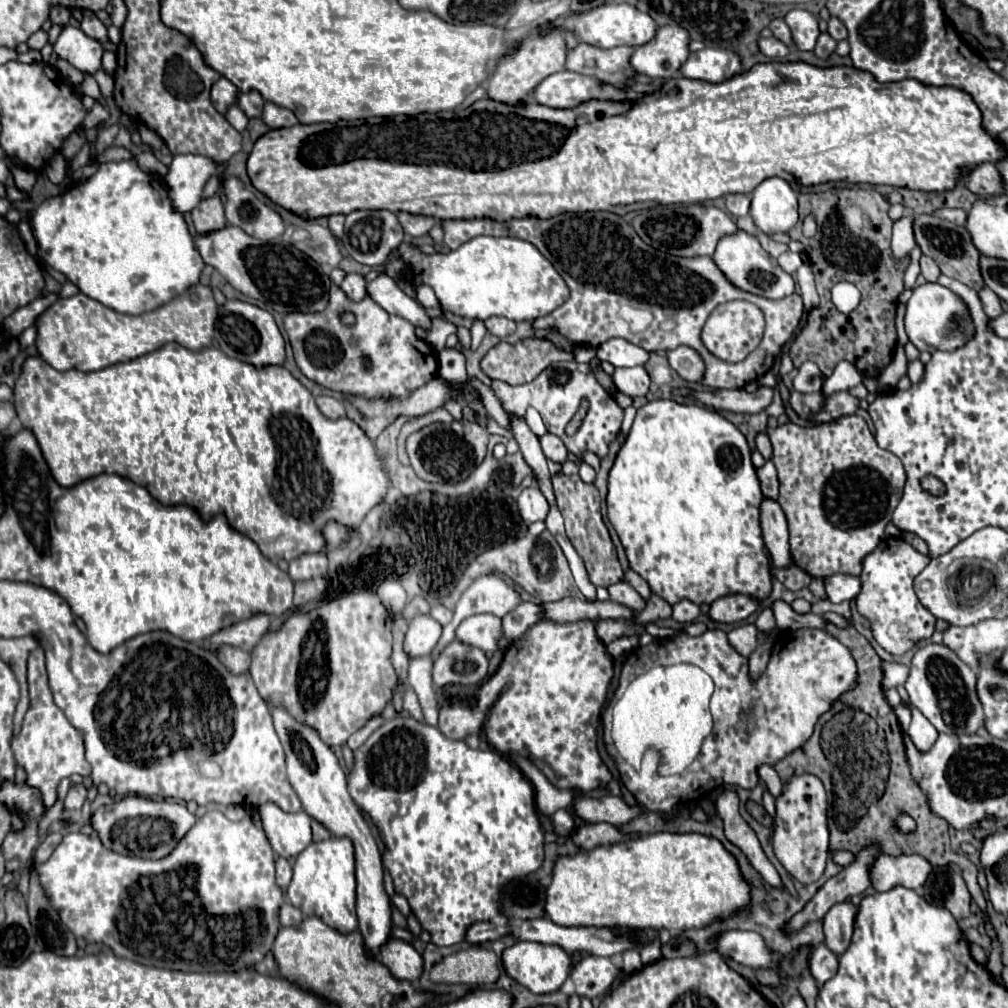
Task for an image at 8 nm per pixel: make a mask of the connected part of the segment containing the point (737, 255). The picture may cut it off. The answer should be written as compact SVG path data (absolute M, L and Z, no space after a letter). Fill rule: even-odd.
M738 230L732 236L724 236L718 242L718 248L716 248L712 258L718 264L718 268L726 274L726 278L734 286L738 286L740 290L764 296L768 300L780 300L780 298L786 298L786 296L794 294L794 288L796 288L794 278L790 274L786 274L766 250L762 250L756 236L750 236L742 230Z

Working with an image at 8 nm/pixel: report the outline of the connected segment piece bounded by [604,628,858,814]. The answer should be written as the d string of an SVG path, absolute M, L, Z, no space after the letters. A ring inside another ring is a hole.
M808 628L784 630L778 634L768 668L758 680L750 678L748 658L744 658L742 654L738 654L730 646L724 630L706 630L700 636L682 634L672 640L664 640L664 642L660 640L658 648L654 650L654 664L678 664L678 662L686 662L686 664L694 664L694 666L702 668L714 680L714 686L716 686L716 690L712 694L712 702L710 702L710 712L714 716L714 730L712 730L710 738L706 738L698 758L686 768L686 772L670 774L670 778L658 778L658 768L648 758L644 760L644 766L640 770L634 770L616 752L612 738L610 738L610 728L612 728L610 726L610 708L604 712L606 752L614 758L624 786L636 796L636 800L640 804L644 804L648 808L648 812L660 812L660 814L670 814L680 802L697 800L701 795L714 790L716 786L734 784L734 786L740 786L746 790L756 788L756 784L760 780L758 768L762 764L774 766L778 760L782 760L784 756L798 750L812 736L818 718L824 712L828 712L832 708L832 702L836 702L844 692L852 690L858 680L858 668L856 668L856 662L854 662L850 650L846 650L846 646L842 646L842 642L838 642L834 636L826 634L824 630L808 630Z

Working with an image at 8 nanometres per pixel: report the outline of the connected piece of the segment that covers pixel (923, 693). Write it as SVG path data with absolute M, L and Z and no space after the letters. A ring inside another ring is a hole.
M928 642L916 650L904 688L912 706L916 706L938 728L938 732L974 734L984 722L982 704L976 698L976 674L946 644Z

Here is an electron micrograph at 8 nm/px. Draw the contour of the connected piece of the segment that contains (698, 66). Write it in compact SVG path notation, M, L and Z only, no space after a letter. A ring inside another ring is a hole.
M704 48L698 52L690 52L680 72L684 78L706 80L706 82L718 84L742 72L742 58L738 58L734 50Z

